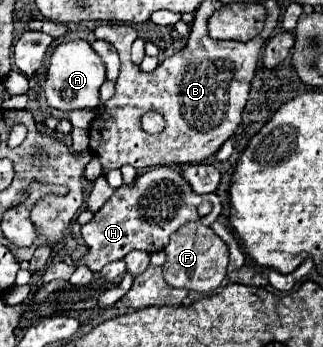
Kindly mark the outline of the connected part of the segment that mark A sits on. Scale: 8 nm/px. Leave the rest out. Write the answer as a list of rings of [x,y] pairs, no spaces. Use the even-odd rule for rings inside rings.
[[[67,41],[61,43],[53,55],[51,65],[45,79],[45,99],[49,107],[59,109],[63,113],[75,111],[75,109],[89,109],[95,111],[101,107],[99,101],[99,87],[105,81],[105,67],[101,63],[101,57],[91,49],[87,41]]]

